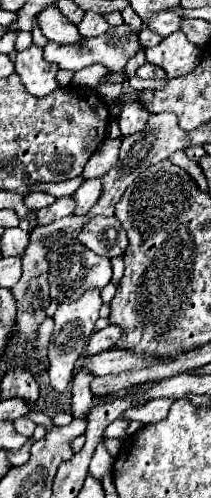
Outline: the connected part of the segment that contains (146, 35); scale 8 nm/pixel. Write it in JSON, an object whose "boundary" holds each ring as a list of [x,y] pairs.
{"boundary":[[[143,28],[143,30],[139,32],[139,40],[141,40],[143,46],[157,46],[157,44],[163,40],[163,36],[159,36],[157,32],[153,32],[153,30],[149,30],[149,28]]]}

